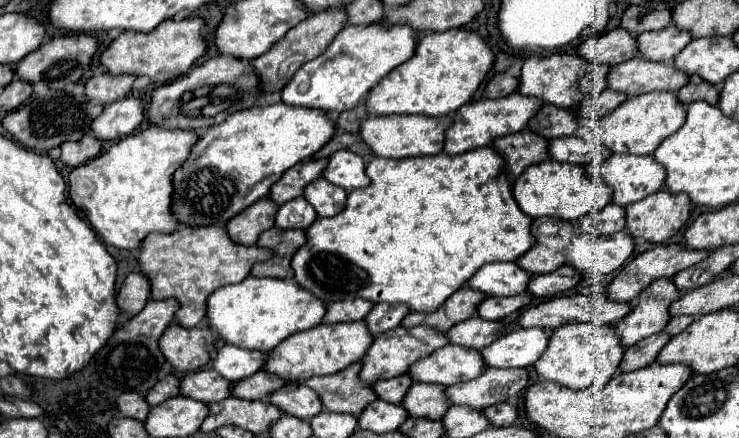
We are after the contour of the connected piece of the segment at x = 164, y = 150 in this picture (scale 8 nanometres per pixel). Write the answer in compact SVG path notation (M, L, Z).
M150 125L140 133L132 133L110 145L108 151L100 153L90 163L78 165L70 173L70 199L72 203L86 211L90 225L100 235L106 245L118 249L138 249L146 235L150 233L172 233L178 229L178 221L172 217L172 173L186 161L192 145L200 139L198 131L192 129L160 129Z

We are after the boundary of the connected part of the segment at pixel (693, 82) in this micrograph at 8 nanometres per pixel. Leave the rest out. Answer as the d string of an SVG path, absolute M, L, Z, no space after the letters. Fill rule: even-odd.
M692 77L688 85L684 85L680 91L678 91L678 99L684 103L684 105L690 105L694 101L708 101L710 105L716 105L718 99L720 99L720 89L714 87L712 83L700 79L700 77Z

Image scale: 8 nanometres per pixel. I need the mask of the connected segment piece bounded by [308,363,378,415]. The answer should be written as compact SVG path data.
M352 363L334 375L310 377L308 385L320 395L324 409L334 413L360 415L366 405L378 399L372 385L360 379L360 369L362 363Z

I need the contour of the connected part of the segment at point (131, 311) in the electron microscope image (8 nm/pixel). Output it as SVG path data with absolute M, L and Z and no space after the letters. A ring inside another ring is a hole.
M132 271L122 289L118 291L118 307L126 317L132 317L144 309L144 305L150 299L150 283L148 277L144 277L142 271Z

